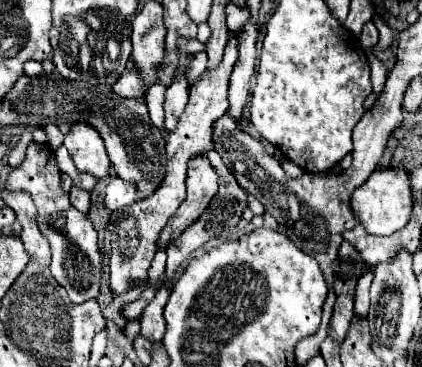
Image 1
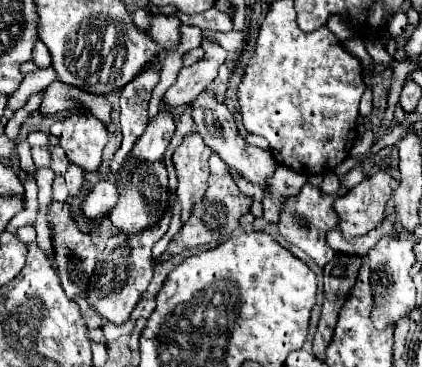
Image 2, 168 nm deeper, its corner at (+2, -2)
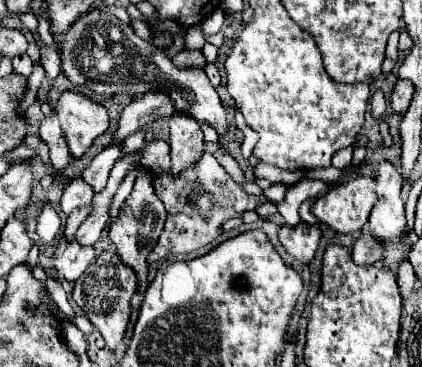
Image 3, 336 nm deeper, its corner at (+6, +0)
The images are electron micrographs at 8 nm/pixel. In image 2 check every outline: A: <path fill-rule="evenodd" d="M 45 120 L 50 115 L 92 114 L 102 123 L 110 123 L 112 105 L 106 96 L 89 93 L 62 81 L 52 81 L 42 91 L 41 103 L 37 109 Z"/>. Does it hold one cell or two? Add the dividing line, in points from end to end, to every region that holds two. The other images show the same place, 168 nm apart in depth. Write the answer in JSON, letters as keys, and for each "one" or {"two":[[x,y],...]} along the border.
{"A":"one"}

